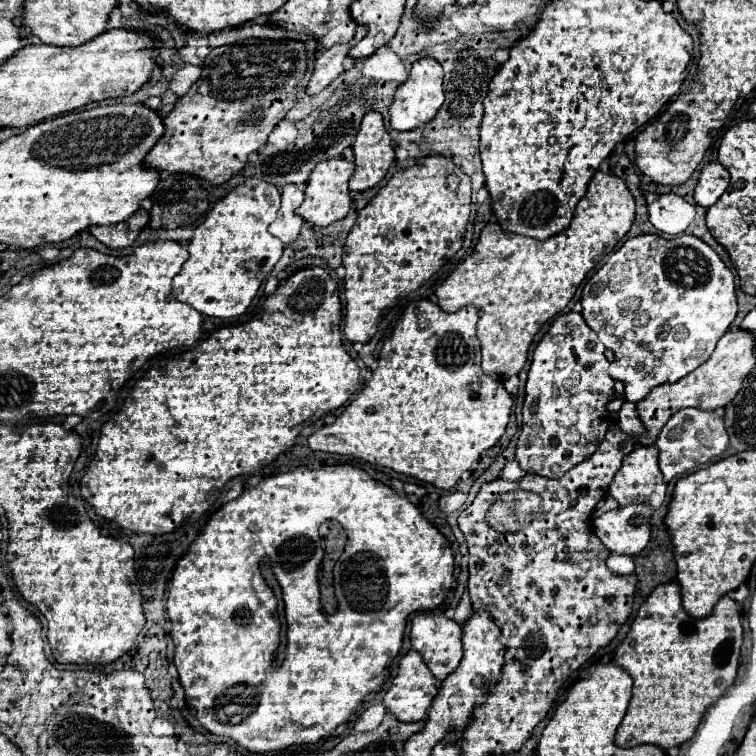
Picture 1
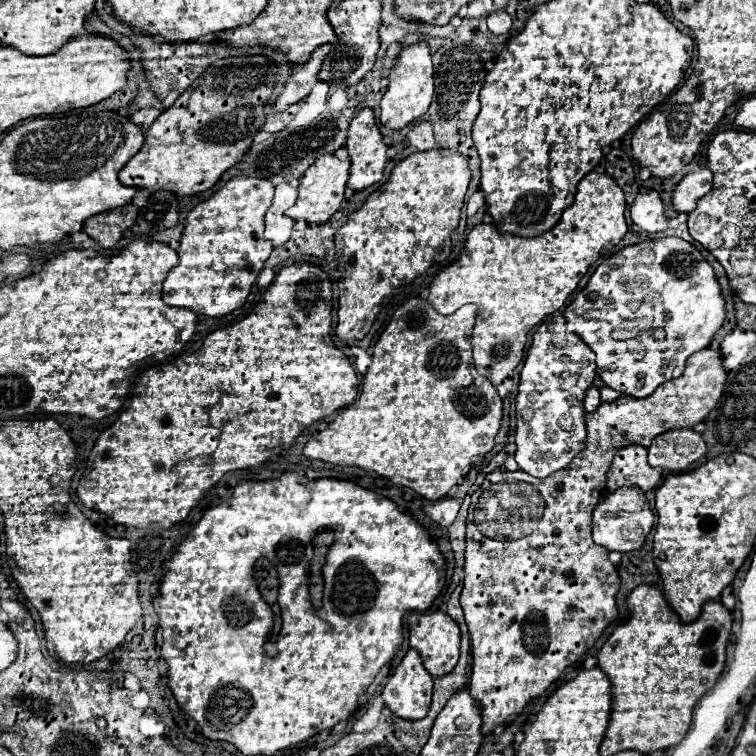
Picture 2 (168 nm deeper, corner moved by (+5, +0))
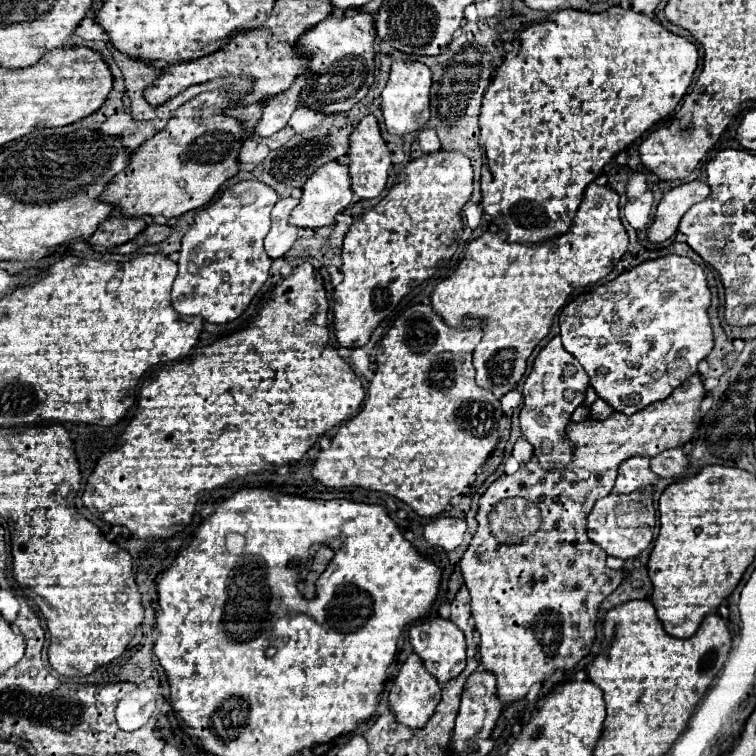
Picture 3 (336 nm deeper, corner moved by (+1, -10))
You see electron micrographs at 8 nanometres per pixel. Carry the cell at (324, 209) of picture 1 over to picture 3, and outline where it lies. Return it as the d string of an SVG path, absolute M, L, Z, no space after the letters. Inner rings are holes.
M328 162L328 164L320 166L320 168L308 178L308 182L306 182L304 188L302 188L300 204L292 210L288 222L290 222L292 226L312 228L312 230L318 230L318 228L322 228L322 226L334 224L336 214L342 212L342 210L350 204L352 194L354 194L354 192L352 192L352 188L350 188L350 172L348 172L348 166L338 164L338 162Z

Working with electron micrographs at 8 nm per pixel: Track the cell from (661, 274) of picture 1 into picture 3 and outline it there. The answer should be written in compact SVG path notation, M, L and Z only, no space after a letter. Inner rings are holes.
M674 254L646 260L632 270L622 272L612 282L570 300L560 312L562 344L578 358L584 370L590 372L590 384L598 396L604 398L616 412L630 416L656 400L668 398L674 388L698 370L698 362L712 352L714 334L708 316L710 300L712 294L706 272L690 258Z

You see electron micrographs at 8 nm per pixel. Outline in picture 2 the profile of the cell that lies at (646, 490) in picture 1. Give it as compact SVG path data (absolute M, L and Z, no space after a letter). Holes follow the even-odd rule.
M640 444L624 446L618 450L608 470L608 490L622 486L638 486L642 492L654 490L662 482L662 470L656 470L646 460L648 450Z

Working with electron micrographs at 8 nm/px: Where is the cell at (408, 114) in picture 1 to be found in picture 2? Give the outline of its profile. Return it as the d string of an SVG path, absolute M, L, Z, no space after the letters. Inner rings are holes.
M416 42L406 46L398 58L396 64L390 68L388 72L388 90L382 96L382 114L380 114L380 122L390 128L390 130L402 130L404 126L408 126L410 122L414 122L416 118L420 118L434 96L434 78L432 78L432 58L430 58L430 48L426 42Z

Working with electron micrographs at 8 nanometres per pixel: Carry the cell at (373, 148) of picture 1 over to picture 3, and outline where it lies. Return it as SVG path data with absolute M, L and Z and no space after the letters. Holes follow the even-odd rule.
M370 114L366 118L360 120L360 124L356 126L356 130L350 134L350 176L352 176L352 190L356 196L360 196L362 200L366 198L376 198L382 194L382 190L386 188L388 182L388 172L390 172L390 150L384 142L384 138L380 136L378 130L378 120Z

